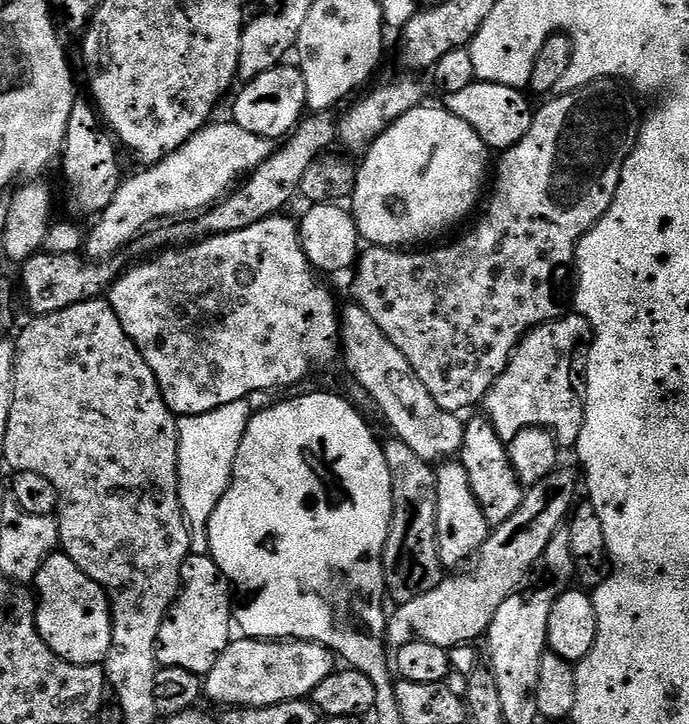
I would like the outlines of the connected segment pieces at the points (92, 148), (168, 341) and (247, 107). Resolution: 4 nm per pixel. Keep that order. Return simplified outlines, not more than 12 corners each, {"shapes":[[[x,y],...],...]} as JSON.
{"shapes":[[[78,98],[60,156],[71,217],[104,212],[120,188],[111,133]],[[288,214],[106,293],[177,418],[337,359]],[[299,67],[243,85],[231,116],[276,142],[308,108]]]}

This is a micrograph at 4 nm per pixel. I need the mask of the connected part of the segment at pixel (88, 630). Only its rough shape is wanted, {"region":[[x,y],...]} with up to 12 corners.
{"region":[[70,557],[38,570],[36,625],[71,664],[103,665],[112,605]]}

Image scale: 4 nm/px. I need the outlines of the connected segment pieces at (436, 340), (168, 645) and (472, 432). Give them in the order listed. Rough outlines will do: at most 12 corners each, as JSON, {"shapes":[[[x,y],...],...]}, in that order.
{"shapes":[[[615,78],[535,109],[453,244],[368,246],[355,303],[442,410],[483,401],[614,202]],[[188,555],[159,667],[208,675],[234,636],[211,555]],[[477,414],[458,463],[488,525],[522,506],[505,440]]]}

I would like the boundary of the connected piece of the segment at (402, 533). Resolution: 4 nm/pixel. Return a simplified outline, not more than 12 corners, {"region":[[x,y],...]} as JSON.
{"region":[[382,447],[392,487],[384,586],[396,602],[441,567],[436,469]]}

